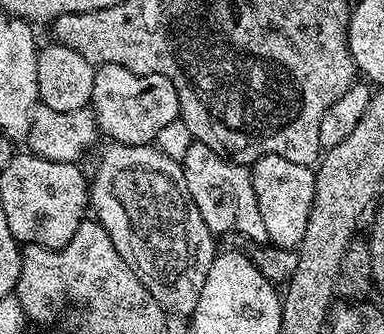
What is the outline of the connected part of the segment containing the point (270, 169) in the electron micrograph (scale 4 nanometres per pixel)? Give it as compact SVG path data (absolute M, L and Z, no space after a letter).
M266 154L255 159L249 173L253 180L253 192L257 192L257 208L261 208L261 220L265 220L267 242L280 250L295 250L305 236L309 212L313 208L314 169L293 164L293 160L285 160L285 156Z

